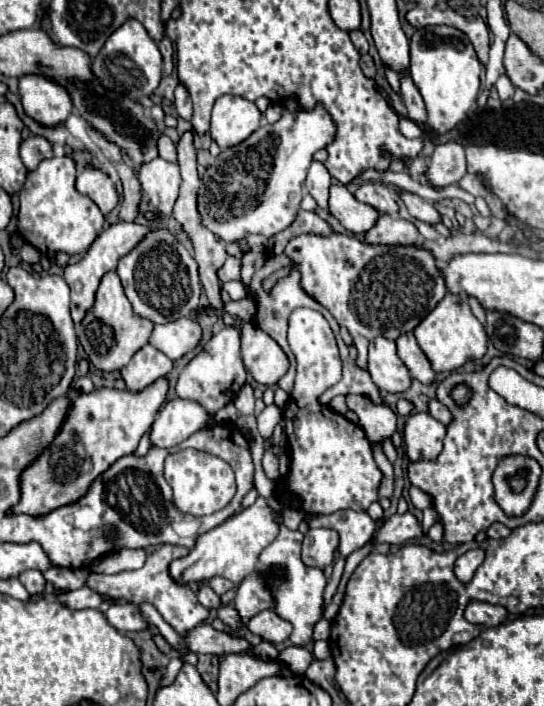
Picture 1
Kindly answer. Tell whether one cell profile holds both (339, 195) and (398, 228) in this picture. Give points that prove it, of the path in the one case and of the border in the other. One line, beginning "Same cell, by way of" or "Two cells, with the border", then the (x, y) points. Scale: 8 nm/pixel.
Two cells, with the border (363, 234), (366, 233), (366, 231), (369, 231), (374, 226), (375, 220), (378, 219), (379, 214)

